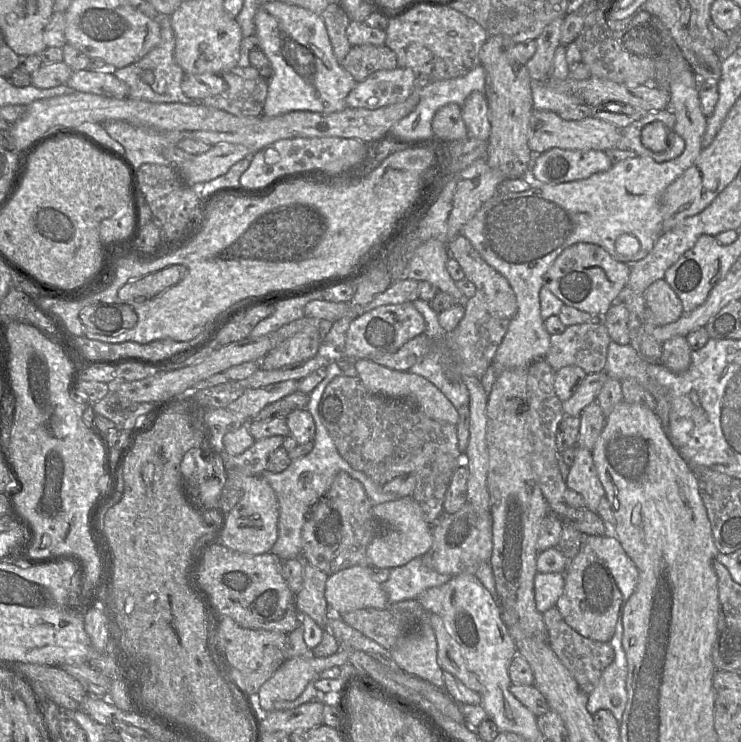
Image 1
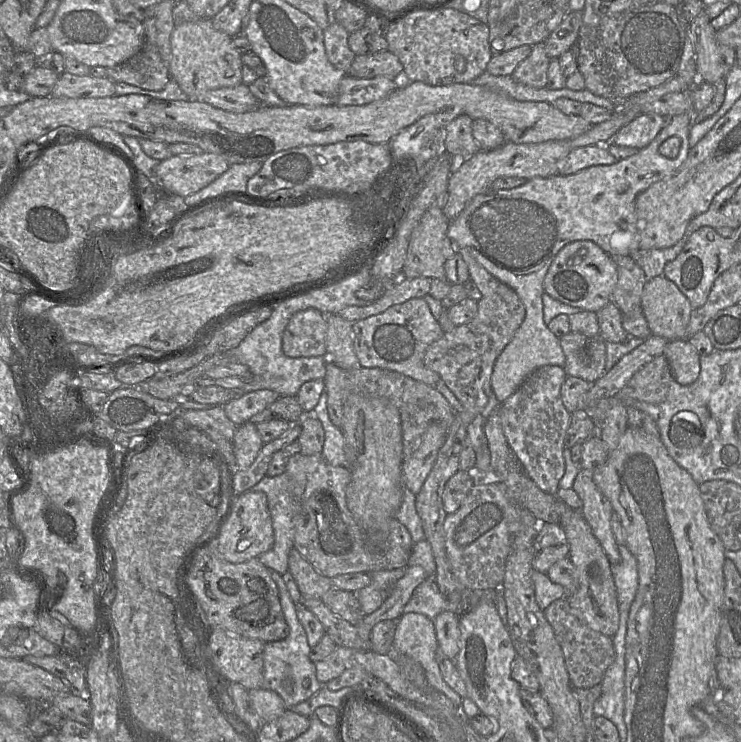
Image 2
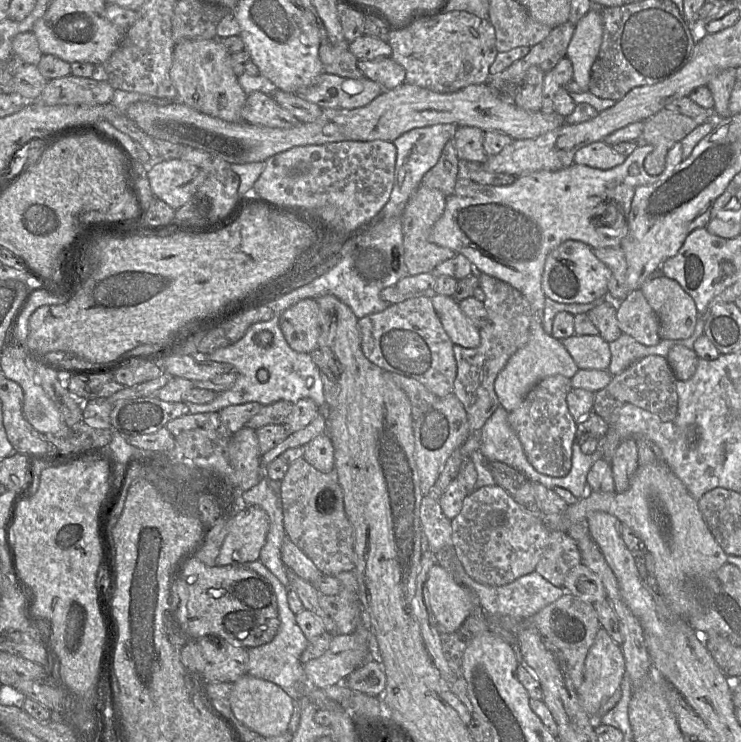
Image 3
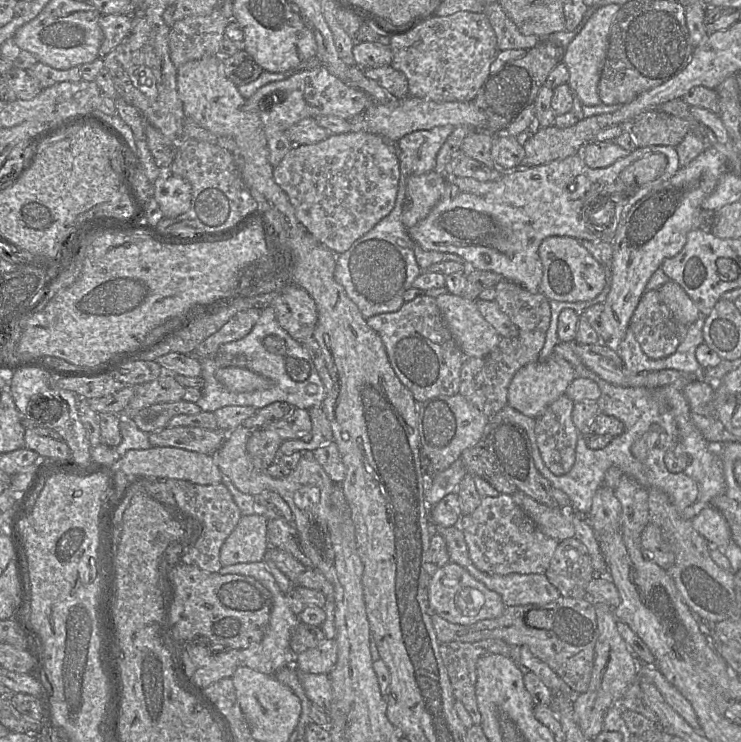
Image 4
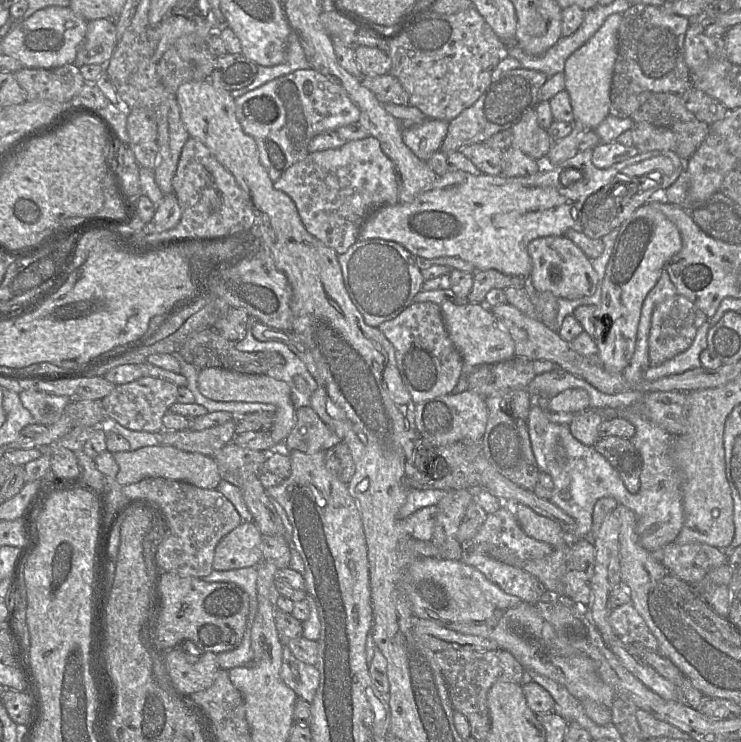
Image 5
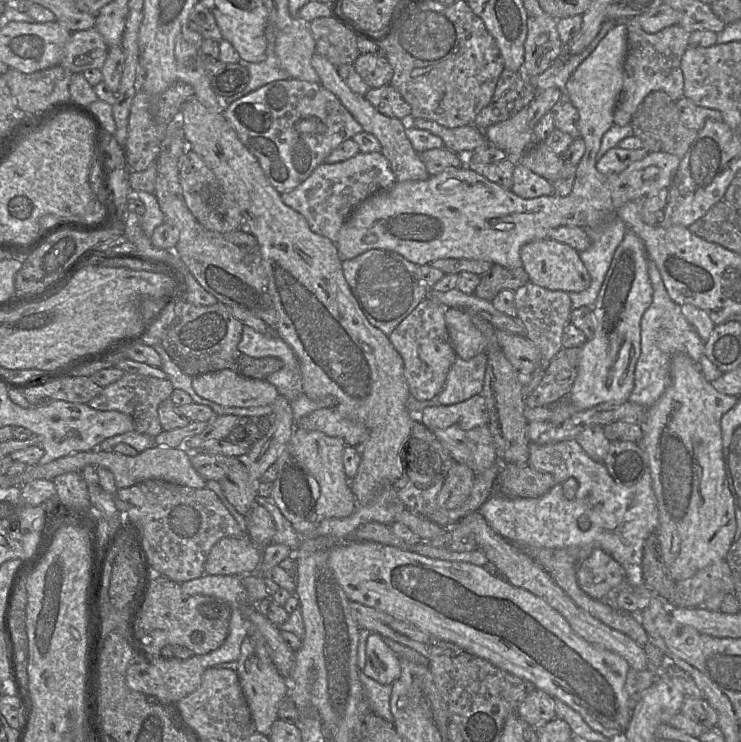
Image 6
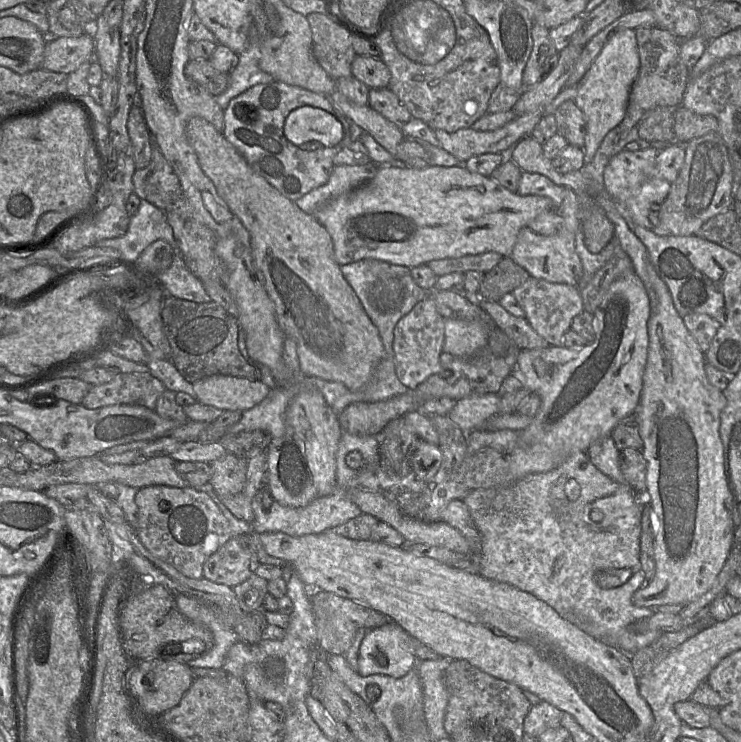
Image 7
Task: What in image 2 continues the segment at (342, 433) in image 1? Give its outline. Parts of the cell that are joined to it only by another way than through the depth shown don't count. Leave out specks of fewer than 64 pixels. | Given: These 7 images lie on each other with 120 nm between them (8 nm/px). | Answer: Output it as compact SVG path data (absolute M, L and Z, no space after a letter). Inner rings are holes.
M328 358L324 383L327 393L329 418L332 423L340 429L343 425L344 405L348 397L353 394L385 400L394 405L399 410L401 417L404 461L408 460L418 449L423 434L432 423L451 426L456 416L456 412L450 406L446 398L433 386L429 386L398 372L381 368L364 367L342 369Z

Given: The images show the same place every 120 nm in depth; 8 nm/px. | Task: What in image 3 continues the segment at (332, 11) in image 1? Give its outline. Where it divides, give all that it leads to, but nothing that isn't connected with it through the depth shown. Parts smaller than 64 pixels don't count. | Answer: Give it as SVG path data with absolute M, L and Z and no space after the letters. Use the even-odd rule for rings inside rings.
M329 41L322 42L319 57L325 73L351 79L364 77L357 67L358 59L350 52L349 47L338 48Z

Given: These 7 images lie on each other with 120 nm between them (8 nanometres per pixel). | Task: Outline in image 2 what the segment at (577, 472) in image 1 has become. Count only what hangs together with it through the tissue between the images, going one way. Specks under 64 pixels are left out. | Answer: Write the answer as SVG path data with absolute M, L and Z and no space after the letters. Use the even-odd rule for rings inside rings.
M581 468L574 480L573 490L582 500L581 514L591 527L609 562L617 564L621 561L621 555L611 528L614 510L611 502L596 486L593 473L592 470Z

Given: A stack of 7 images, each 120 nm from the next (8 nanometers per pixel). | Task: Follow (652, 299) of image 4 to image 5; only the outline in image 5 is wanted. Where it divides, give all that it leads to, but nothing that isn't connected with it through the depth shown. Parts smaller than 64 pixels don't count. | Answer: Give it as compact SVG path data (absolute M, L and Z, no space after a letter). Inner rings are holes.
M678 293L657 305L652 313L648 338L651 364L660 365L687 350L696 336L697 329L707 320L707 315L700 308Z

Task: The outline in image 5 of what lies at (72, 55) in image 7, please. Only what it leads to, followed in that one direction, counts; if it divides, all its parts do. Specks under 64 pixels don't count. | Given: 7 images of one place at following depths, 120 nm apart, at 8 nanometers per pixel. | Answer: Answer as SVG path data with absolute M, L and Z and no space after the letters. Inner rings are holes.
M111 18L89 21L74 64L81 67L107 63L117 45L116 33L116 21Z

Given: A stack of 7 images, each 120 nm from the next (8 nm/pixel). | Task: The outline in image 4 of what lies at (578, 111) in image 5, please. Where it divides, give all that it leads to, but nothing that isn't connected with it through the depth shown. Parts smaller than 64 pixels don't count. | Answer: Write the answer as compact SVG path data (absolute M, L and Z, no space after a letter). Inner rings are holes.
M608 4L599 8L574 37L564 52L562 61L569 71L569 81L567 84L572 93L585 106L596 106L602 103L598 95L598 83L609 47L610 27L620 7L617 4Z

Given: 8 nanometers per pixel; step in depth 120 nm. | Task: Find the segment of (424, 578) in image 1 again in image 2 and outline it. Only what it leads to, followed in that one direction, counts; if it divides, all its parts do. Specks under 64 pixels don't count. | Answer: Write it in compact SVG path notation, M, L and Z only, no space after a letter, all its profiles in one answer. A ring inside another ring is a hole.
M407 567L371 573L371 583L357 591L357 599L364 615L373 613L382 605L392 586L405 575L406 571ZM434 576L427 578L416 587L403 609L403 613L420 613L433 621L443 611L448 611L448 601L439 591Z

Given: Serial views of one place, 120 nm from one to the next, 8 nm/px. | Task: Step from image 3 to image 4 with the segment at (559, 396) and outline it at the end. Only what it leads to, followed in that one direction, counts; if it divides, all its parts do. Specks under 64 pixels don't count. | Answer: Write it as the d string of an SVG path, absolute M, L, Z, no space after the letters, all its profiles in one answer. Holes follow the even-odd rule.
M564 394L535 418L537 446L545 465L556 476L568 473L575 462L580 434L572 421L573 406Z

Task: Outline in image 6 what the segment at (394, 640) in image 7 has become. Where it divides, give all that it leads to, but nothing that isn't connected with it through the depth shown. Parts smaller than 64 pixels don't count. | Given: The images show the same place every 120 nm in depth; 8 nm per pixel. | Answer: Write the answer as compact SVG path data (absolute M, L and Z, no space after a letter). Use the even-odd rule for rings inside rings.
M371 633L366 642L366 663L362 672L376 682L392 684L401 675L401 659L378 633Z

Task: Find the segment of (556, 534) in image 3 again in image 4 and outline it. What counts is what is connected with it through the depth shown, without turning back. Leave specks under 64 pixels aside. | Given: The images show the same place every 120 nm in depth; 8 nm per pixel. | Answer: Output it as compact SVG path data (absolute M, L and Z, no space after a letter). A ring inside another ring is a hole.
M572 537L558 543L549 567L544 574L562 597L585 599L587 598L586 587L594 577L595 571L586 547Z

